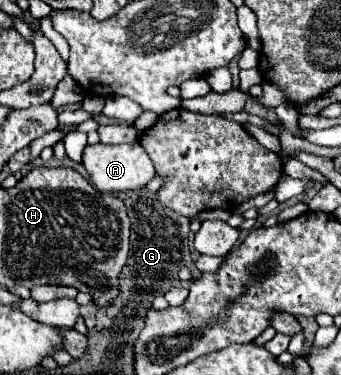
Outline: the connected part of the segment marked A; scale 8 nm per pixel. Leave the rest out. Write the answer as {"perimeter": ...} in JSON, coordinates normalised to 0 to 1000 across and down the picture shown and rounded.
{"perimeter":[[[299,381],[252,387],[240,408],[240,440],[252,445],[276,499],[317,515],[405,509],[457,467],[440,413],[428,413],[428,403],[405,381],[393,387],[299,387]]]}

